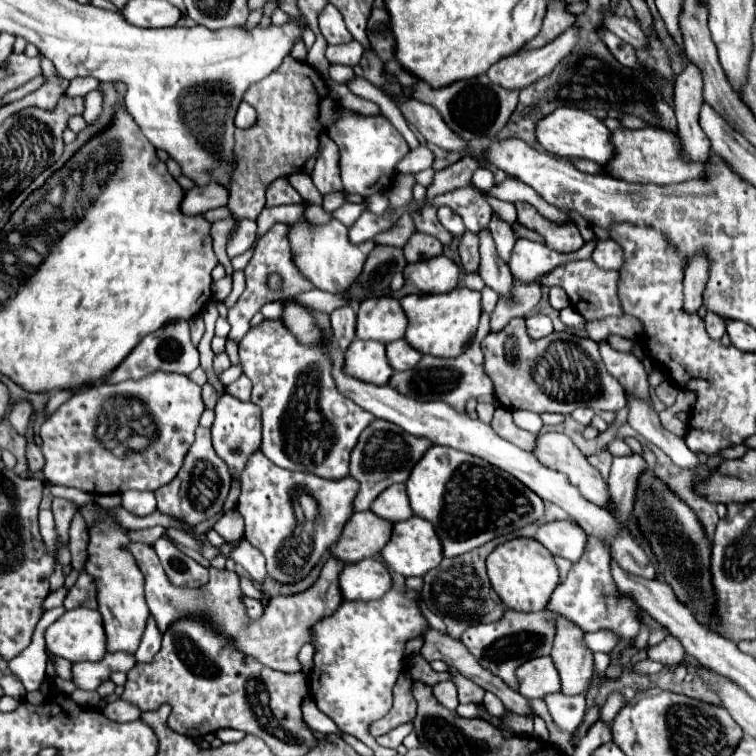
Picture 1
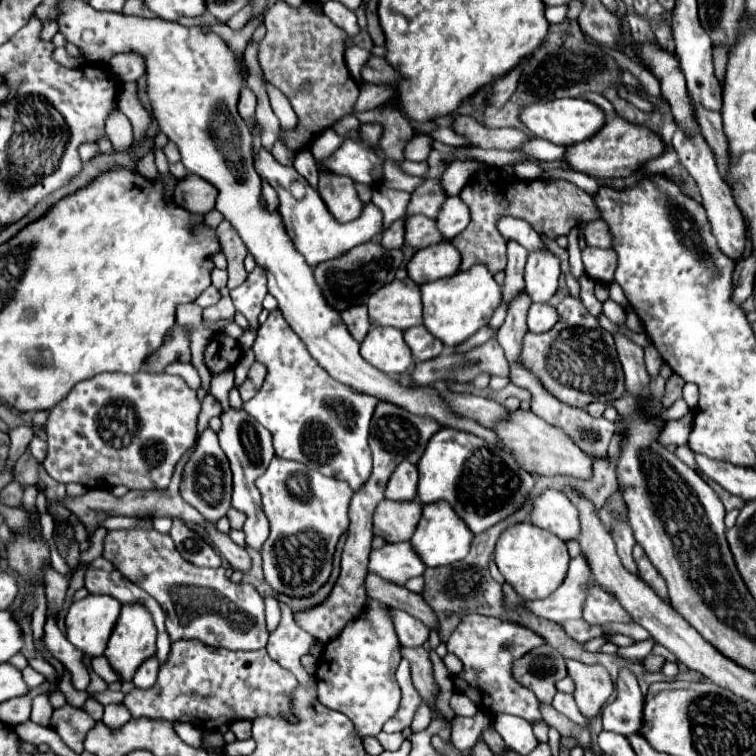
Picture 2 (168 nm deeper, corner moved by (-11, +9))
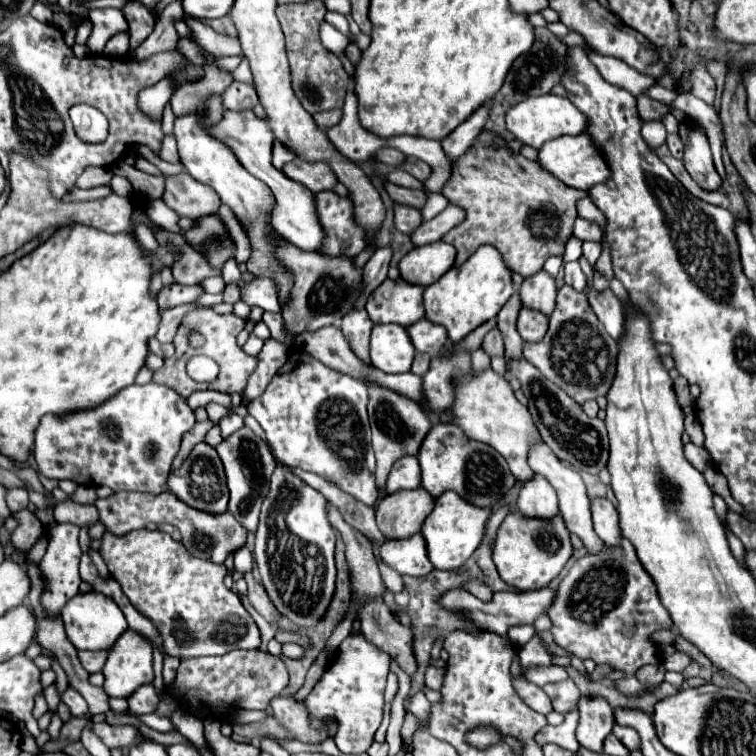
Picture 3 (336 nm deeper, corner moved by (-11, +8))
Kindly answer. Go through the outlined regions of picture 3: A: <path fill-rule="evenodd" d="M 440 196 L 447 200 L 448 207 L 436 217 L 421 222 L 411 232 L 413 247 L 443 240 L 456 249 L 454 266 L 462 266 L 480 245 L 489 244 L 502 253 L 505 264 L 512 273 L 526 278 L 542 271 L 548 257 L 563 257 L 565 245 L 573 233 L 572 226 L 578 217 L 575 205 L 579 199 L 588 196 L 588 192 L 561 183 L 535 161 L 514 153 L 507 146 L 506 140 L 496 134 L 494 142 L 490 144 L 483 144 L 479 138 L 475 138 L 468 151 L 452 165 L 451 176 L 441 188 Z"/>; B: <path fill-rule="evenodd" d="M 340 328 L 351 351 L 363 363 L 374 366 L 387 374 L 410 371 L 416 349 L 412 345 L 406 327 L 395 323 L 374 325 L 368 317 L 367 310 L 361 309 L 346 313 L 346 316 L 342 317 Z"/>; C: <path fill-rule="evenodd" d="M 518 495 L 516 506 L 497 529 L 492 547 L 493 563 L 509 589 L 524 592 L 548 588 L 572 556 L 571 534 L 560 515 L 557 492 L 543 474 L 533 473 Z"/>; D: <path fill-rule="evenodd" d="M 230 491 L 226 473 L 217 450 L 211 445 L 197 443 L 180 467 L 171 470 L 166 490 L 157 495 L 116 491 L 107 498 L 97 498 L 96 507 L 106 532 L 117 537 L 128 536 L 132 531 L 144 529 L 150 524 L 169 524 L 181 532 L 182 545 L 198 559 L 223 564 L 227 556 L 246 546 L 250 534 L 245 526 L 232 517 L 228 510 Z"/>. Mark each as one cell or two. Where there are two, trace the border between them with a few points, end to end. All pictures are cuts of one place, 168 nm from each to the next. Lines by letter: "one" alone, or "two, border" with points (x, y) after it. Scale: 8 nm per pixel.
A: two, border (448, 204), (455, 204), (459, 207), (463, 211), (463, 217), (441, 237), (442, 239)
B: two, border (374, 325), (369, 335), (369, 358), (372, 365)
C: two, border (514, 508), (530, 517), (549, 518), (559, 514)
D: two, border (166, 490), (170, 490), (194, 508), (209, 512), (223, 512), (227, 510)

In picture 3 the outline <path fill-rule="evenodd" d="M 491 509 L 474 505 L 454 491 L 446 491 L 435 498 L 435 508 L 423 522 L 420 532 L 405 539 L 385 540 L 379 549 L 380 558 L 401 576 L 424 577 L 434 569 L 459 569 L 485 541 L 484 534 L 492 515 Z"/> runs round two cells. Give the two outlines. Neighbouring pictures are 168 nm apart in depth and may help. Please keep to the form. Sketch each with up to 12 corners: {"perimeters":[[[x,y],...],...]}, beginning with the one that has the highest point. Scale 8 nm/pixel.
{"perimeters":[[[446,491],[420,532],[437,570],[462,567],[492,507]],[[421,532],[385,540],[382,561],[401,576],[434,571]]]}

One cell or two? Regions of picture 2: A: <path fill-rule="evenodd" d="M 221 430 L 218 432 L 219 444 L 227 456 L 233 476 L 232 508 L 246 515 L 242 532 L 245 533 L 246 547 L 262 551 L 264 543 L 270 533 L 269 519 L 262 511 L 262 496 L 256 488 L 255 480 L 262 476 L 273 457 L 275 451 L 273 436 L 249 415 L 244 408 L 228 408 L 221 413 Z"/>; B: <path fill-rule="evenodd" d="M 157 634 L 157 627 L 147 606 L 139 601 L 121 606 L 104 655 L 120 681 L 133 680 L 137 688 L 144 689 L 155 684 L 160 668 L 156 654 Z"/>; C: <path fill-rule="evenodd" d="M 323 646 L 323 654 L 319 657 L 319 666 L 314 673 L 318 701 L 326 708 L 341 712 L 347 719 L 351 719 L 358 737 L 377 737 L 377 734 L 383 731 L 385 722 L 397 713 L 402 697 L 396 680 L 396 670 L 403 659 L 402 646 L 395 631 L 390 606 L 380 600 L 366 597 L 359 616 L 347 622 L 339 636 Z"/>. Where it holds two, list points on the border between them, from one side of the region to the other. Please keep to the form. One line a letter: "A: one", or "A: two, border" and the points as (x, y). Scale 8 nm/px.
A: one
B: two, border (155, 653), (148, 656), (135, 669), (132, 679)
C: one

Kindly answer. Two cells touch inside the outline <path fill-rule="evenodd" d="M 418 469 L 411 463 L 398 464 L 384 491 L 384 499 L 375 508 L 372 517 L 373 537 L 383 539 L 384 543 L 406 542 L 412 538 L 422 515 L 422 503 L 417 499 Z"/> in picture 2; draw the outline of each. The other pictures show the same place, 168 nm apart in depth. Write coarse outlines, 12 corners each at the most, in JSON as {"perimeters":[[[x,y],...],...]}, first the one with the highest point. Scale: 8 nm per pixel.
{"perimeters":[[[398,464],[384,499],[411,503],[417,499],[418,469]],[[383,499],[372,517],[384,543],[412,538],[422,503]]]}

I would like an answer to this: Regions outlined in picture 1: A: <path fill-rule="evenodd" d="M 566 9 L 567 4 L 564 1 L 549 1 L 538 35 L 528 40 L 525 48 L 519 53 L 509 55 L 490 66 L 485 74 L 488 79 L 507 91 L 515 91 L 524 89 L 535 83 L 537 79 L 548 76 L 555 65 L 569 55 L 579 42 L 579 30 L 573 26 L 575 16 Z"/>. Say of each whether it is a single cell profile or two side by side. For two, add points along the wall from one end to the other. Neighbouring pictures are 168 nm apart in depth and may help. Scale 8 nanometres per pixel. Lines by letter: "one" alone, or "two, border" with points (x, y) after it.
A: two, border (573, 26), (569, 26), (553, 40), (542, 46), (524, 49)

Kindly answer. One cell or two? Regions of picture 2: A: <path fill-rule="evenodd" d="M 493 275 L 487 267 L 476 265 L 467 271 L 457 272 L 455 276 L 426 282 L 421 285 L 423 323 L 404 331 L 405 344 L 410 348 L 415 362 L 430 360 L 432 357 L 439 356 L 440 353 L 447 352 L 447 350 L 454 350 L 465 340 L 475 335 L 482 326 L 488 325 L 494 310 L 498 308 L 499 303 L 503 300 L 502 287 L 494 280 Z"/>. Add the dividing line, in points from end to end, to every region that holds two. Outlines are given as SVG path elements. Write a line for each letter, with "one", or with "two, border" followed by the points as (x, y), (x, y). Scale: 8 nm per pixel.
A: two, border (421, 325), (435, 336), (447, 349)

